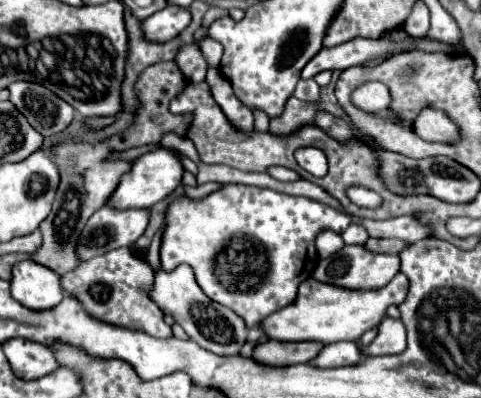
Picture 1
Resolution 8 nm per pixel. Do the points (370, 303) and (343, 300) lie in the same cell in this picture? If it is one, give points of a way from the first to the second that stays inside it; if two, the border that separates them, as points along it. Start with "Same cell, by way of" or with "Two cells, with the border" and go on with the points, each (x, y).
Same cell, by way of (356, 304)

